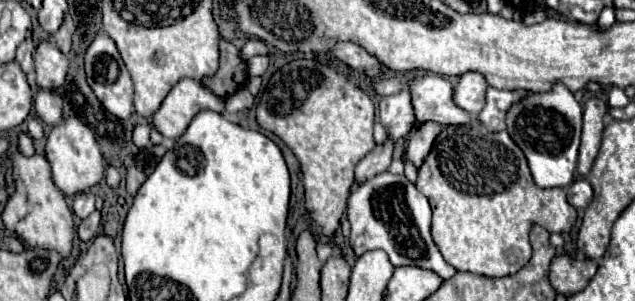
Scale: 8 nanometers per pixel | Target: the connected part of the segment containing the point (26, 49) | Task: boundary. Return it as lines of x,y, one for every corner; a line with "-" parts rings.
24,40
24,44
22,44
22,46
18,48
18,52
16,52
16,62
20,64
20,68
22,68
26,74
34,68
32,50
34,50
34,46
32,46
28,40

